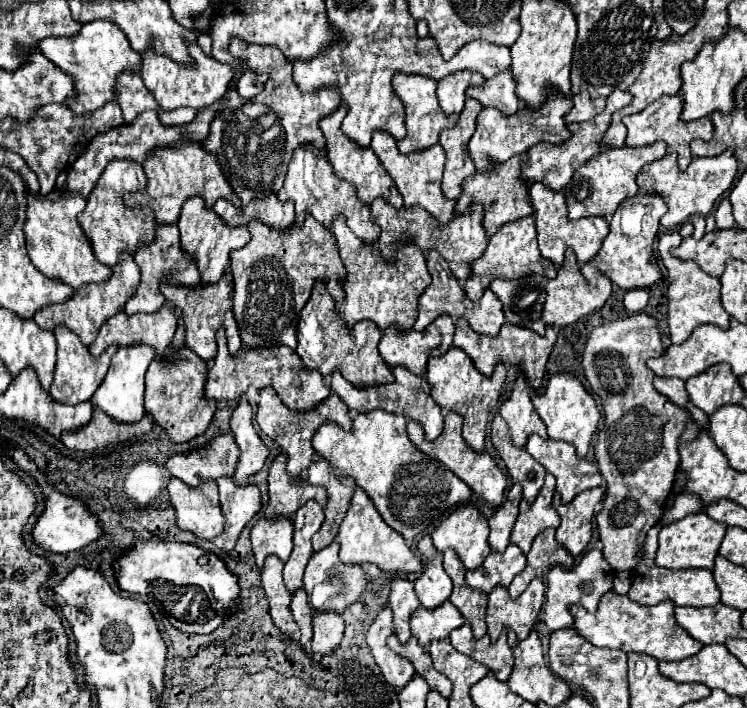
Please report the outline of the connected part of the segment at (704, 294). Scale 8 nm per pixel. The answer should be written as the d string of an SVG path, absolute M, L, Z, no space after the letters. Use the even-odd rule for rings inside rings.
M678 232L664 234L658 246L660 258L668 270L668 282L670 282L666 298L668 298L668 330L670 330L672 344L682 344L684 340L688 340L692 330L700 324L716 324L724 330L730 326L730 316L728 312L724 312L720 302L720 280L702 272L696 262L684 262L672 256L671 250L678 247L677 242L681 241L681 238Z

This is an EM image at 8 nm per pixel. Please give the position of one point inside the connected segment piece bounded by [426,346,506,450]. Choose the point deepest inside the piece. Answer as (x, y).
(456, 385)

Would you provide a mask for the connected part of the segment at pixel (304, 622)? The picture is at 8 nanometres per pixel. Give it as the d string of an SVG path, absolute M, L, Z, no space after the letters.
M298 588L294 594L292 594L292 614L294 614L294 620L302 632L300 636L300 644L302 646L308 646L310 640L312 640L312 606L308 604L308 594Z

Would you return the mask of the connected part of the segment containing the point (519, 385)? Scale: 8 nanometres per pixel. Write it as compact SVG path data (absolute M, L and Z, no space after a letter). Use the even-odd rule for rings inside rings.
M520 372L512 392L508 396L508 400L502 404L500 414L504 416L504 420L510 426L510 434L512 434L512 442L522 448L528 440L530 434L540 434L542 438L548 438L546 434L546 424L540 420L538 412L532 408L532 400L530 400L530 386L526 384L524 374Z

